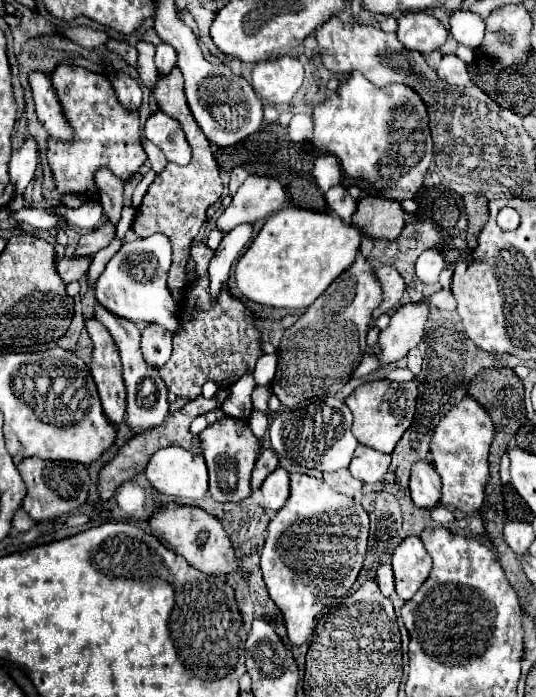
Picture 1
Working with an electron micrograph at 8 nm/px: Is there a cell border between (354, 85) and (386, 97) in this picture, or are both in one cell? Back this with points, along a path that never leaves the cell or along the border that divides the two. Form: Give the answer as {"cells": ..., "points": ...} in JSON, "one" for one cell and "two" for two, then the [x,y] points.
{"cells":"one","points":[[370,93]]}

